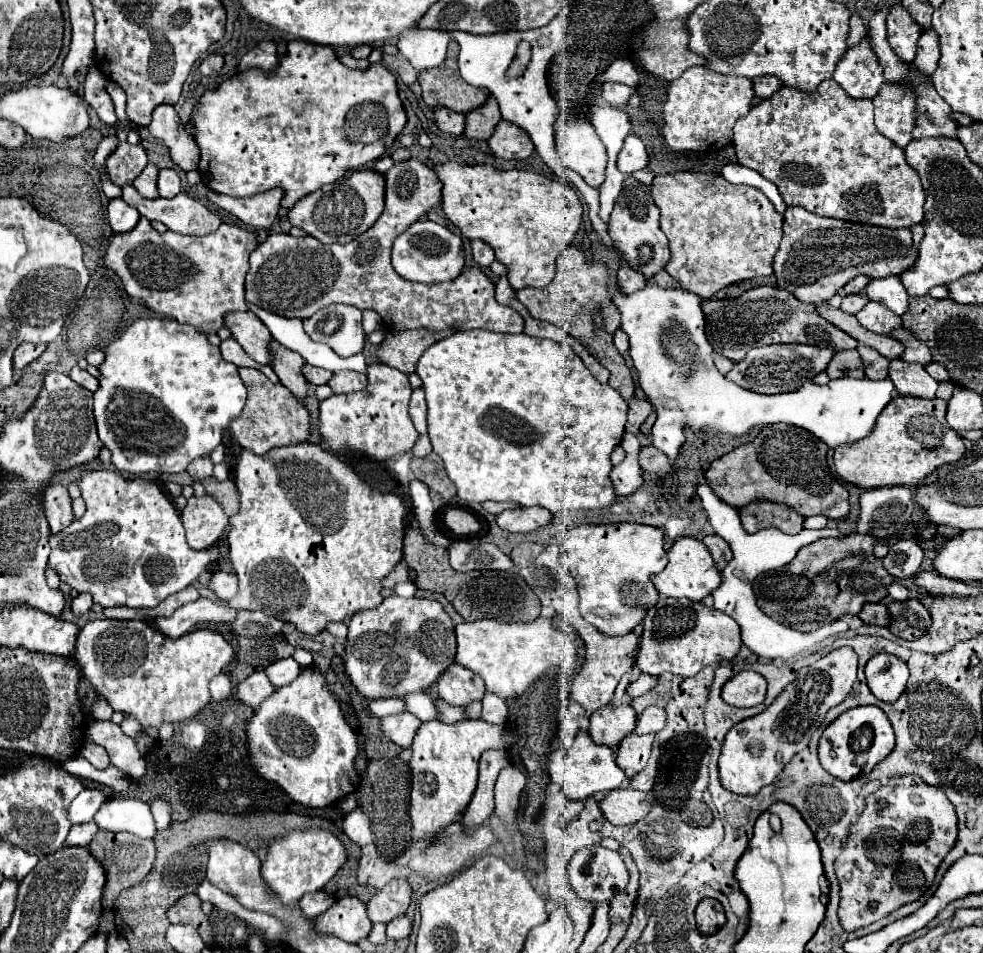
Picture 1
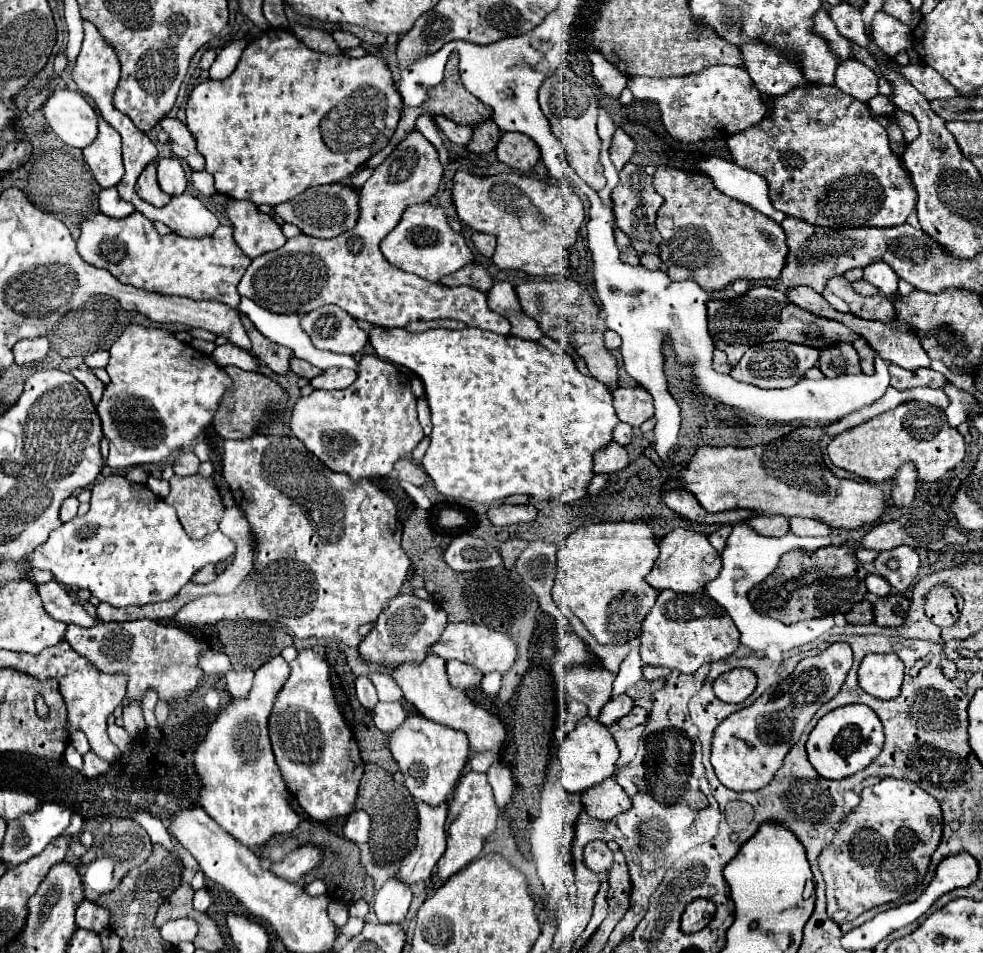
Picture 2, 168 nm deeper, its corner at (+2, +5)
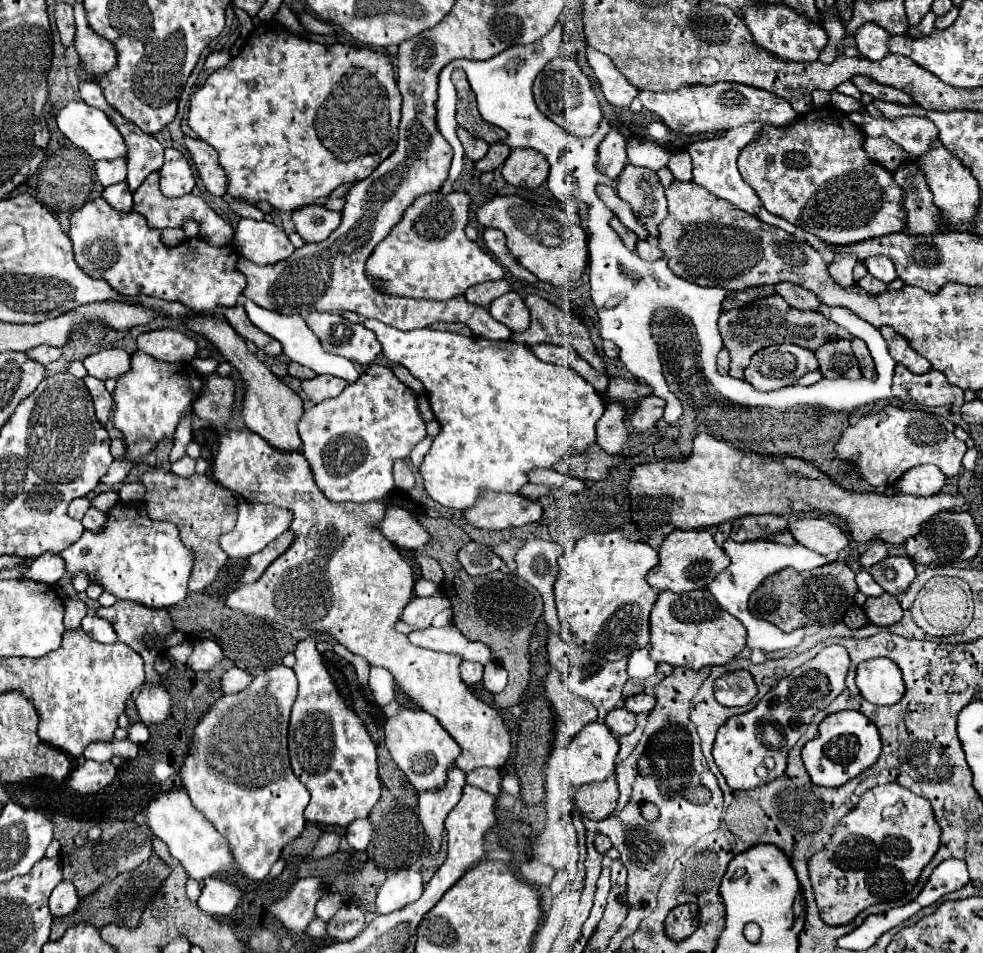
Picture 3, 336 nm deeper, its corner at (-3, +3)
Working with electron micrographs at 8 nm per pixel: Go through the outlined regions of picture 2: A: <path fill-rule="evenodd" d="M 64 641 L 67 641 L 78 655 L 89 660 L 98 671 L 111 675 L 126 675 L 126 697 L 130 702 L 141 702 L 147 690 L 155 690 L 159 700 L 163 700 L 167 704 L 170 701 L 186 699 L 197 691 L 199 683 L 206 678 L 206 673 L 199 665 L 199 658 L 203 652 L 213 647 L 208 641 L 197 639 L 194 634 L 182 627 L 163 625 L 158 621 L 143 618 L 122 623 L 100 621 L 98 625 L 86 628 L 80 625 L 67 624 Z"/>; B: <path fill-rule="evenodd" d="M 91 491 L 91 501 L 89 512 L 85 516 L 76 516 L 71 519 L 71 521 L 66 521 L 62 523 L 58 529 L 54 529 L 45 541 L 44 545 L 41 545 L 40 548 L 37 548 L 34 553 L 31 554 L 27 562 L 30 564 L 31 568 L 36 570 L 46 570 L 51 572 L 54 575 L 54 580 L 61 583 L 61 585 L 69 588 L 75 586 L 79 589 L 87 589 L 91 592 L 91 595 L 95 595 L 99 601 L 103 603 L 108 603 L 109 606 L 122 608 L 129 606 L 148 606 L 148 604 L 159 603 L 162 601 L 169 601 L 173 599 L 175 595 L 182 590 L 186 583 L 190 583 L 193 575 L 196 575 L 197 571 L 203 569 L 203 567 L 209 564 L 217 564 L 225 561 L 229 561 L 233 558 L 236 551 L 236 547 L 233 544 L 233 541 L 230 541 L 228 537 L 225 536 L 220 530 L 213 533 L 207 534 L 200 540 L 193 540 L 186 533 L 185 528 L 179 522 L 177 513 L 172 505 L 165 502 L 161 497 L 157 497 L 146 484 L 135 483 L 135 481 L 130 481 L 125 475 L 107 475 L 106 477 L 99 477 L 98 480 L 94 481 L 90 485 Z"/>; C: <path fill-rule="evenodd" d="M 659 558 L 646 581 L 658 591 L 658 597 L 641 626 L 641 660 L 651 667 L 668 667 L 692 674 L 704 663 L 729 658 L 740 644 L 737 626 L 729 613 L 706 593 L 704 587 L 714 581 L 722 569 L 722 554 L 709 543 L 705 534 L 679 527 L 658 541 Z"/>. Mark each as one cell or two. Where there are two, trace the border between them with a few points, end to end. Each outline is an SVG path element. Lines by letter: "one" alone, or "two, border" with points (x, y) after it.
A: one
B: one
C: two, border (703, 590), (690, 593), (676, 592), (666, 588), (658, 592)

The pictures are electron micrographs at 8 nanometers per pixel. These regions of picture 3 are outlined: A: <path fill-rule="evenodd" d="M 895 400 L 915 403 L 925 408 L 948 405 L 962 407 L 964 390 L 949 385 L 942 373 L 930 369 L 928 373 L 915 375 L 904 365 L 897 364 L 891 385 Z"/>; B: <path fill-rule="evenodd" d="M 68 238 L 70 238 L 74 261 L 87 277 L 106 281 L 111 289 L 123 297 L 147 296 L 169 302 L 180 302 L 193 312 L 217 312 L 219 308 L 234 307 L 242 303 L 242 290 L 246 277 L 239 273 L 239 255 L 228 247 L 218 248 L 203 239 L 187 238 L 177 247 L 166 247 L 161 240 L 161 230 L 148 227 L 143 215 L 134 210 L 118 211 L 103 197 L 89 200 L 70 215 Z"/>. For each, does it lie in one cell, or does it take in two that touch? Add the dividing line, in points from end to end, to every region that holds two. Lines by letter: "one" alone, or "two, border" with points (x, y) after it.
A: one
B: one

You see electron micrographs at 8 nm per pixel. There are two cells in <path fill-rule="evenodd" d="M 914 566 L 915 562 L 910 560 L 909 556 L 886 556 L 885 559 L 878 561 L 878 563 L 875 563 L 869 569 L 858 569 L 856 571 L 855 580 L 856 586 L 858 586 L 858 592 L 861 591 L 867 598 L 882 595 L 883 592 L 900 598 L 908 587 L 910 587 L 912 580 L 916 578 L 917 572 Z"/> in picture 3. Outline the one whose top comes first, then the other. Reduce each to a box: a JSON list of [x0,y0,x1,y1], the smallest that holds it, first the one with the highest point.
[[867,556,916,598],[855,569,883,598]]

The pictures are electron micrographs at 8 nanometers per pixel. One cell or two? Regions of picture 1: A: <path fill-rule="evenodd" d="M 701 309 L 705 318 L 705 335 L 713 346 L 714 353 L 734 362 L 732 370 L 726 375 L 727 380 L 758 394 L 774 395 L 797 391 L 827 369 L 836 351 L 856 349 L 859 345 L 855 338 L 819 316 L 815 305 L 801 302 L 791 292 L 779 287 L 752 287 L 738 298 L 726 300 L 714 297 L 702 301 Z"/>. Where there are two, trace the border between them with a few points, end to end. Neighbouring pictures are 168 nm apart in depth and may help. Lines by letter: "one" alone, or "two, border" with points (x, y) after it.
A: two, border (836, 350), (832, 347), (818, 347), (803, 343), (767, 344), (752, 348), (734, 363)

